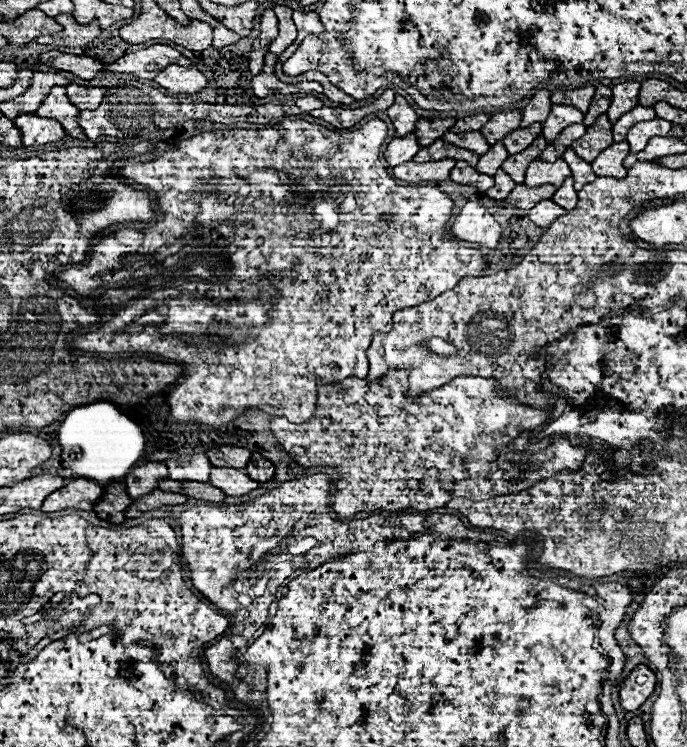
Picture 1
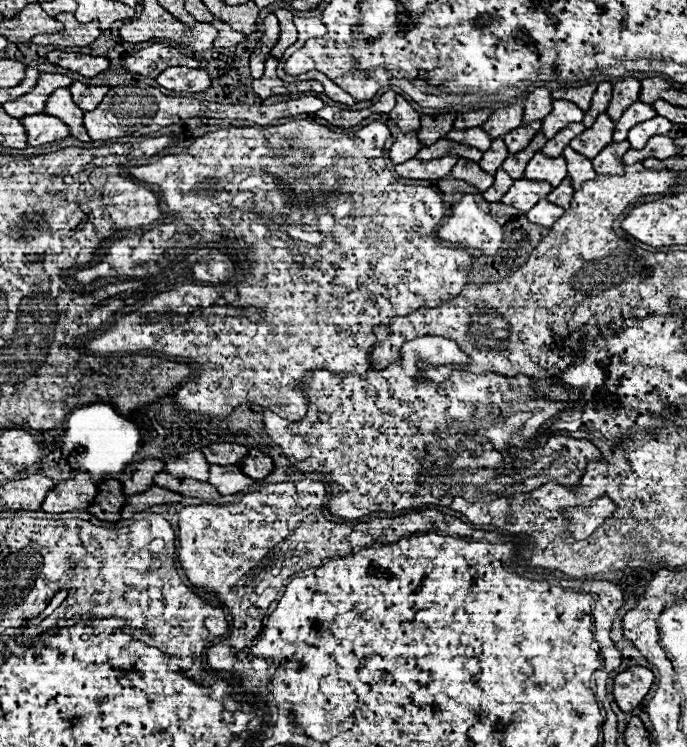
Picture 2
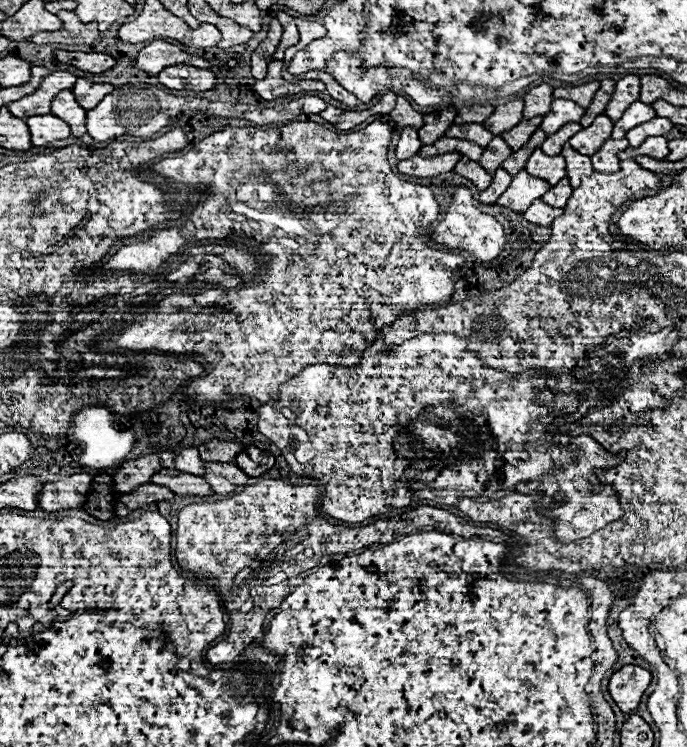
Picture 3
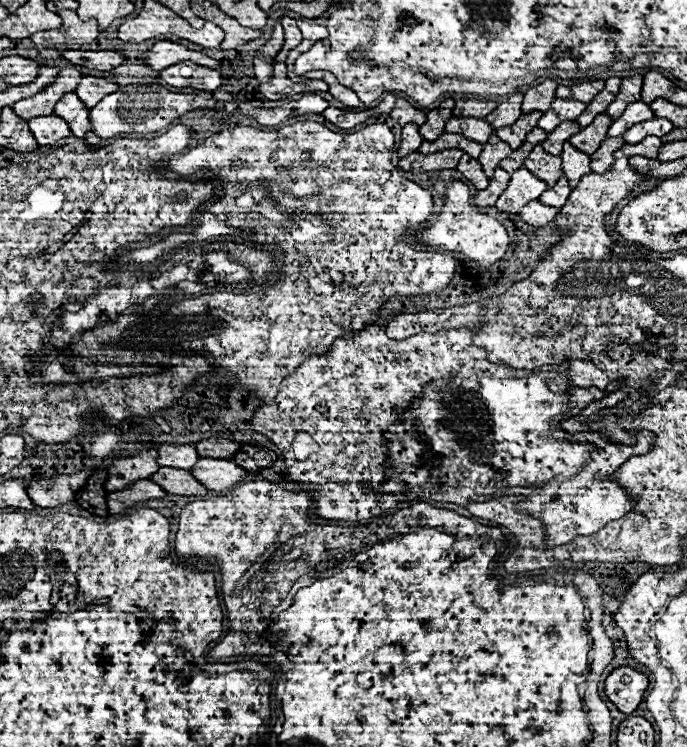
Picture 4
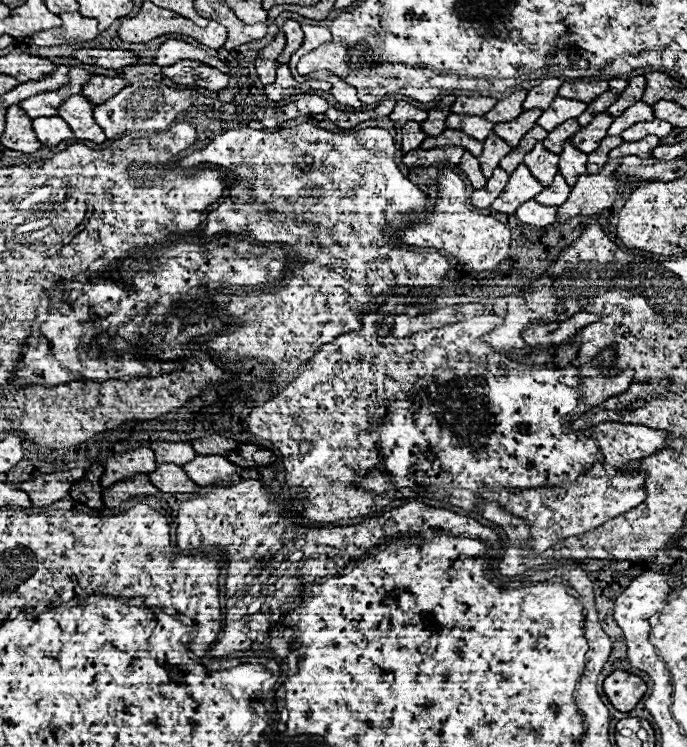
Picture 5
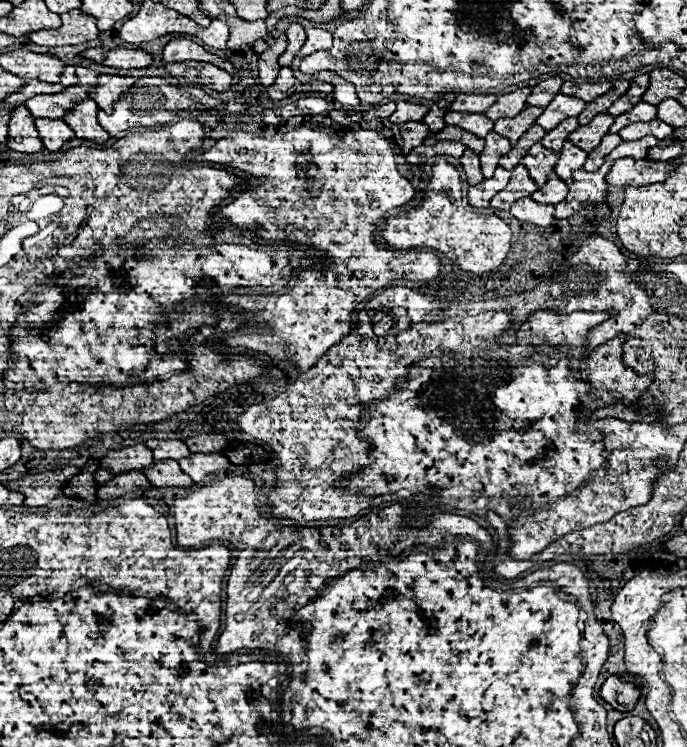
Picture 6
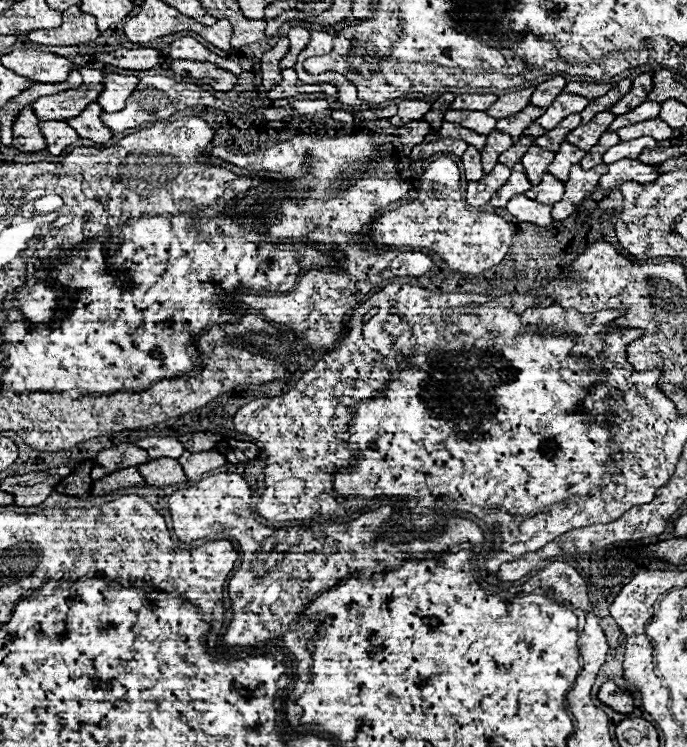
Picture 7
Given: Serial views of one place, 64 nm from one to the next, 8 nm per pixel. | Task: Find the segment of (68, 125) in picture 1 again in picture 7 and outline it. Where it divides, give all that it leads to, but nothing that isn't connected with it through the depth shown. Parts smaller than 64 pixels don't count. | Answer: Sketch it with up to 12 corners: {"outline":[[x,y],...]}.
{"outline":[[98,102],[66,120],[80,138],[104,144],[114,134],[100,120]]}

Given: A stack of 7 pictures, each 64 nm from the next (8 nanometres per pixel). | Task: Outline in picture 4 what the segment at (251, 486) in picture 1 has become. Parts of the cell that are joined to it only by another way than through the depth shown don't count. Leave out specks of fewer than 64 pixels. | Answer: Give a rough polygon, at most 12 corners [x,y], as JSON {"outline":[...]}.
{"outline":[[198,458],[190,472],[208,490],[230,490],[246,476],[232,460]]}

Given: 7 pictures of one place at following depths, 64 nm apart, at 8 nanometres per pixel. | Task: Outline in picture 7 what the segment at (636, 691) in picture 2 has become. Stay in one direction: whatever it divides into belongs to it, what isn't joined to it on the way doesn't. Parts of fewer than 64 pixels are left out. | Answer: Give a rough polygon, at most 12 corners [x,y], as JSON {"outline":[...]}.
{"outline":[[612,680],[600,686],[598,698],[620,714],[634,710],[634,698]]}

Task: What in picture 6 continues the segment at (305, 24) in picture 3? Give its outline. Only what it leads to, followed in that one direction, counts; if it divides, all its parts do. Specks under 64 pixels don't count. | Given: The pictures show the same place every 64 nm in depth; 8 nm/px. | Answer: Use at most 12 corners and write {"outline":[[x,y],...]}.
{"outline":[[306,28],[308,40],[298,54],[314,54],[316,50],[332,46],[328,30]]}

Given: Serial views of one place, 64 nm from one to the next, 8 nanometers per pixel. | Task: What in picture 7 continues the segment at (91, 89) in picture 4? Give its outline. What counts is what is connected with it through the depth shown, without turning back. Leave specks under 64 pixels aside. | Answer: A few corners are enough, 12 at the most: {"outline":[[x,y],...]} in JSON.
{"outline":[[106,74],[98,98],[104,112],[122,108],[136,76]]}

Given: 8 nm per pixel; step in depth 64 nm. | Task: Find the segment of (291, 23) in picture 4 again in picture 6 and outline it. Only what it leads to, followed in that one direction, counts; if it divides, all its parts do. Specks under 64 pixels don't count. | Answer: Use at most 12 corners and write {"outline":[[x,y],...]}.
{"outline":[[290,24],[288,48],[278,64],[292,66],[294,56],[306,42],[304,26]]}

